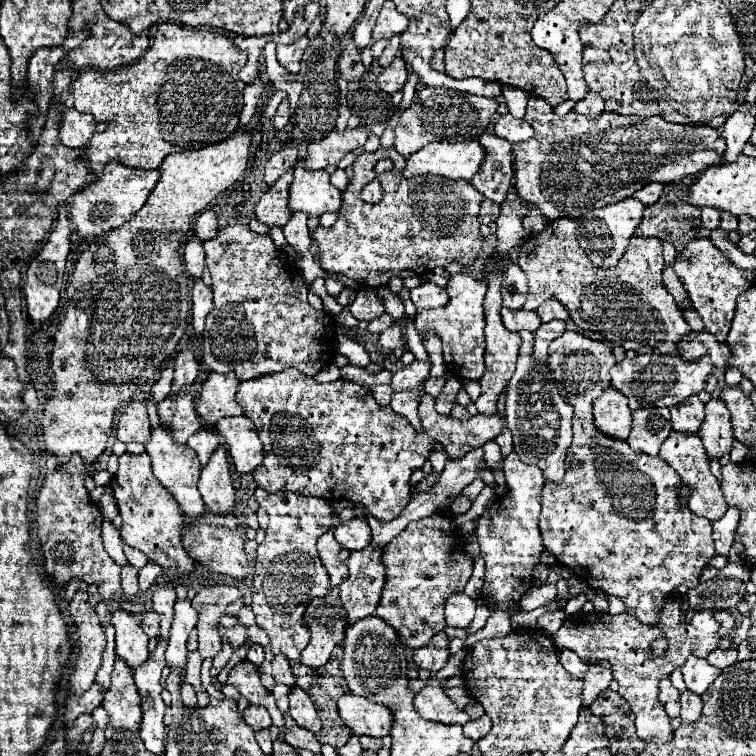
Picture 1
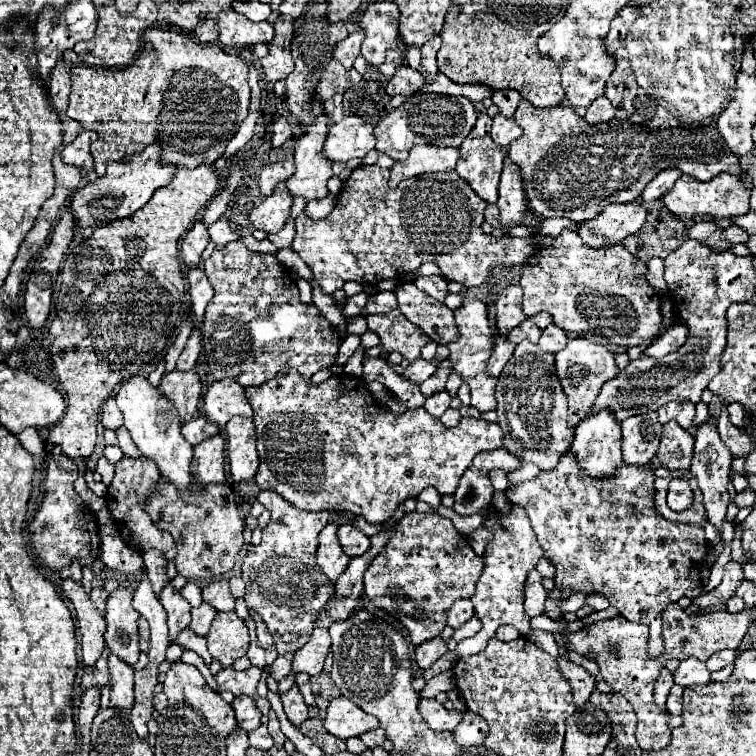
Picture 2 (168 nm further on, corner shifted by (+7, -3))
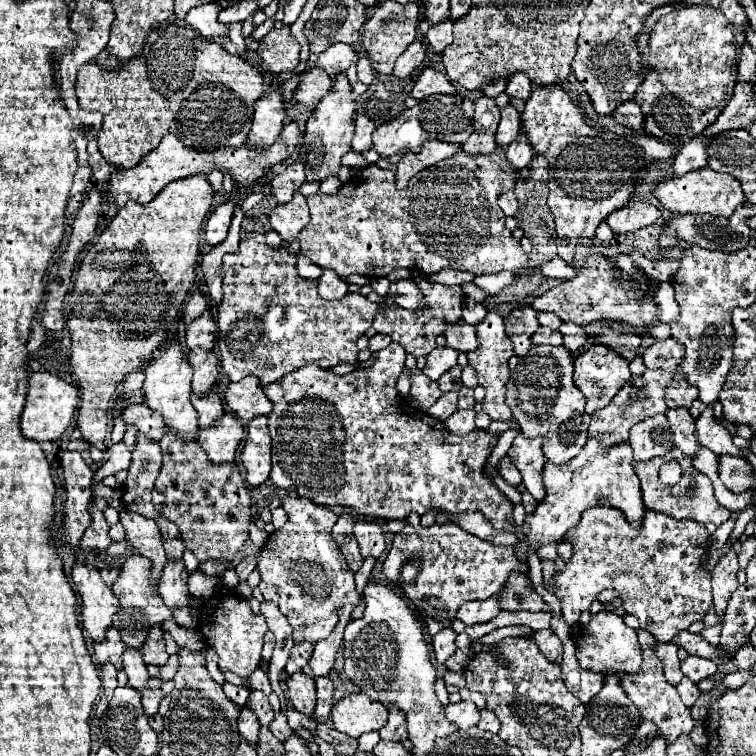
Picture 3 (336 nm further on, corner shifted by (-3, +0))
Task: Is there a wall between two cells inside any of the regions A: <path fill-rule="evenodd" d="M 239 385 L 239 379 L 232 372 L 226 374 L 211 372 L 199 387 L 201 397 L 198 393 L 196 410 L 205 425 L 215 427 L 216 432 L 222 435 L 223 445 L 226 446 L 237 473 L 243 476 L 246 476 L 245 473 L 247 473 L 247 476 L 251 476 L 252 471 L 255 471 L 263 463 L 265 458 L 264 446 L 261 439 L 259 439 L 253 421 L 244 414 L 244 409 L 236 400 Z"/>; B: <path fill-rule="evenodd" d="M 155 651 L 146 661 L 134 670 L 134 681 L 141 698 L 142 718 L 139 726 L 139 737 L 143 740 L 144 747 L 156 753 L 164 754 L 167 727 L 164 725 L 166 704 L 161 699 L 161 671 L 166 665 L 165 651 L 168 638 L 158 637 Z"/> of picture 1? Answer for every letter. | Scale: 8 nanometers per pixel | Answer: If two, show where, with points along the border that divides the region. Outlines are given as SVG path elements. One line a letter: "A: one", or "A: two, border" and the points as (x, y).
A: two, border (243, 414), (223, 417), (215, 426)
B: one

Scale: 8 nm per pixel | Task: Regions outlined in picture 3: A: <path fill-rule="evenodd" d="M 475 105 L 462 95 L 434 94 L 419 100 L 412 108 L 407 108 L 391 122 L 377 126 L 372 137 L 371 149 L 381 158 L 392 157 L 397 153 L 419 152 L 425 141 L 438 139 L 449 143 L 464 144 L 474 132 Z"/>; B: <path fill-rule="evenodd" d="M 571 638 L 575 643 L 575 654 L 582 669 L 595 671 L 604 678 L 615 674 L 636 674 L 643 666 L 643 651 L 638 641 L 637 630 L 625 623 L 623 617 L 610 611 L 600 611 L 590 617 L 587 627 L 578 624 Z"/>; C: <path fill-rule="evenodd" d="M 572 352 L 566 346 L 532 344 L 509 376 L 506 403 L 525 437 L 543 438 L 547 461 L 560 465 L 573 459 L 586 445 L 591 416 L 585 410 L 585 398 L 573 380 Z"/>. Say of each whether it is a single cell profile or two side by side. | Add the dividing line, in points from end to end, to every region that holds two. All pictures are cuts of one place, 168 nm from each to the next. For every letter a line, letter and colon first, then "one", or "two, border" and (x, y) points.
A: one
B: one
C: one

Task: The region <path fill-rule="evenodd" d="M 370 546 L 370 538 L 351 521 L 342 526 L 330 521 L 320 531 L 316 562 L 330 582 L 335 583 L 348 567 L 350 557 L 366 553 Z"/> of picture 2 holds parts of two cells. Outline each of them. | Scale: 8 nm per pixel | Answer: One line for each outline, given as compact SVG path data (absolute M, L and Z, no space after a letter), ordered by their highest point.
M330 521L320 531L316 562L330 582L335 583L348 567L350 557L342 550L337 538L338 524Z
M351 521L347 524L338 524L337 527L338 543L348 557L360 556L369 550L371 543L370 538L354 527Z

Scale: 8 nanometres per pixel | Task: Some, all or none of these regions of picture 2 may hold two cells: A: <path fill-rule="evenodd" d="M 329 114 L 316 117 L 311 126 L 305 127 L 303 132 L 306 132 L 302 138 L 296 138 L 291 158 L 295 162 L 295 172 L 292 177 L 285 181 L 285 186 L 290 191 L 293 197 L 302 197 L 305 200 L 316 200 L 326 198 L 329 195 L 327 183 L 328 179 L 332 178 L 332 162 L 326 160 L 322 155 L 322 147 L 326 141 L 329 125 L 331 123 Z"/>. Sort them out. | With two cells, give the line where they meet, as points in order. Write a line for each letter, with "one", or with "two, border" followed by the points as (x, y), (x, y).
A: one

